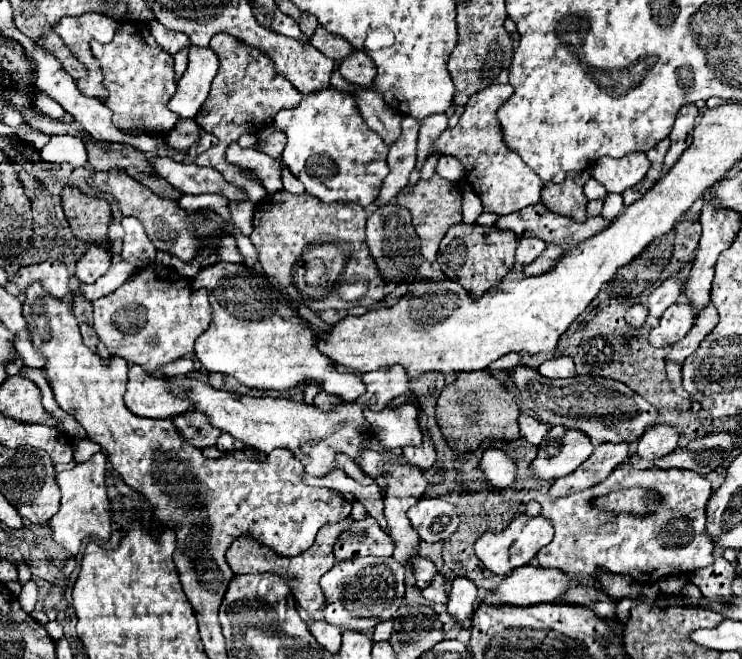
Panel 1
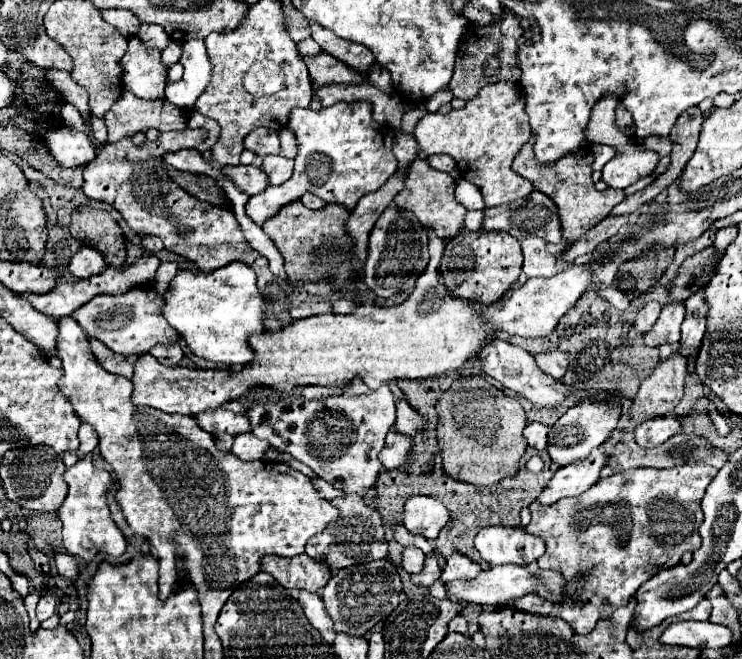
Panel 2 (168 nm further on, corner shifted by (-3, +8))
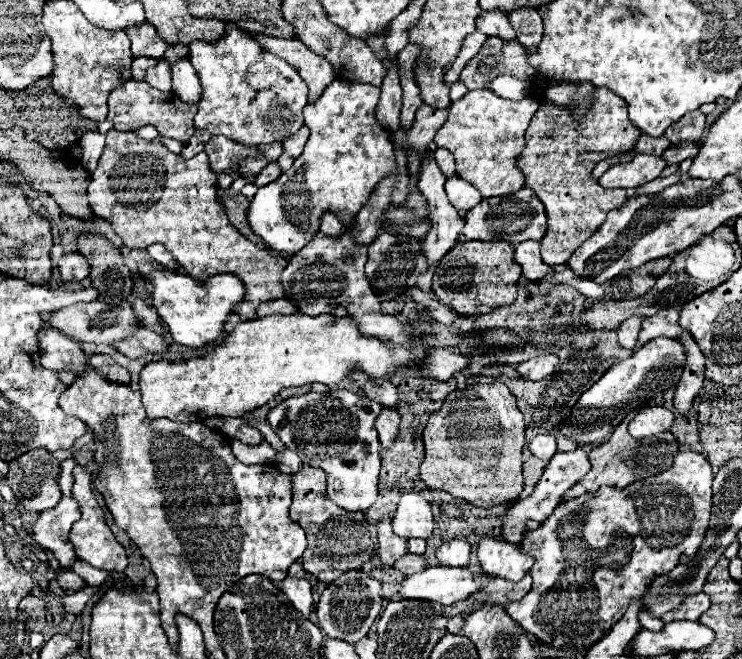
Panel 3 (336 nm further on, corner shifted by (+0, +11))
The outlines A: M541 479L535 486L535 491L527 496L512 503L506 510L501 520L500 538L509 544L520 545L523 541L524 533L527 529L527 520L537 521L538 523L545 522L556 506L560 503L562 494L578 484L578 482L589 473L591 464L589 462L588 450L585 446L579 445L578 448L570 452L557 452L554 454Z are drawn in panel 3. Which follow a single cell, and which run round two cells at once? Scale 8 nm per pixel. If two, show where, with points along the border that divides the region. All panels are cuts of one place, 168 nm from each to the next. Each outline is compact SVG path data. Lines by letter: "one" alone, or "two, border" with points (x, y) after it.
A: one

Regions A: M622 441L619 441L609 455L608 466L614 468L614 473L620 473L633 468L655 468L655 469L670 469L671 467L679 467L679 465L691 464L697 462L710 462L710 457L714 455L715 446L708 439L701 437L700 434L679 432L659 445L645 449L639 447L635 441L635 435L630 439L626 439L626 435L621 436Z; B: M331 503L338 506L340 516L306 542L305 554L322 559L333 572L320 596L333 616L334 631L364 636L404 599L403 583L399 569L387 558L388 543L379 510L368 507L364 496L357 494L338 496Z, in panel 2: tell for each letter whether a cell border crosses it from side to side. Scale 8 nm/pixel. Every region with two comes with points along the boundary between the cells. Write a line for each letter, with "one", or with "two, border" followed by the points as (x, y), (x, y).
A: one
B: two, border (386, 558), (369, 559), (342, 567), (333, 572)

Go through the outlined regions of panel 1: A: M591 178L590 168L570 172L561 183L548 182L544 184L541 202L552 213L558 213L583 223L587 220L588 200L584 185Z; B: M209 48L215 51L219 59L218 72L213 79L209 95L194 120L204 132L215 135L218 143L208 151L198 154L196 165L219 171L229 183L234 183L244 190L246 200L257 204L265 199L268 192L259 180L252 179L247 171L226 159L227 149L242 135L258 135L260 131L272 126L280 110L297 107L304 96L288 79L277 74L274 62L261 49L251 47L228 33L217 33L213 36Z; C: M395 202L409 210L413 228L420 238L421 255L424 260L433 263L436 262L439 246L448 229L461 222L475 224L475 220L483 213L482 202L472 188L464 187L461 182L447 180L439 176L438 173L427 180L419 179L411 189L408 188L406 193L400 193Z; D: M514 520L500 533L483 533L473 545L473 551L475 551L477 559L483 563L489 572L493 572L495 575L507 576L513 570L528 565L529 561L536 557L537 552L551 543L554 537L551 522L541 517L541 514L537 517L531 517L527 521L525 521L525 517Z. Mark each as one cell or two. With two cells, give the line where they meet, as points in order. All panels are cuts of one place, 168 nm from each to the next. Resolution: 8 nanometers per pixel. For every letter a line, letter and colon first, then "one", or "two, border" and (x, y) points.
A: one
B: one
C: two, border (464, 187), (460, 207), (462, 221)
D: one

